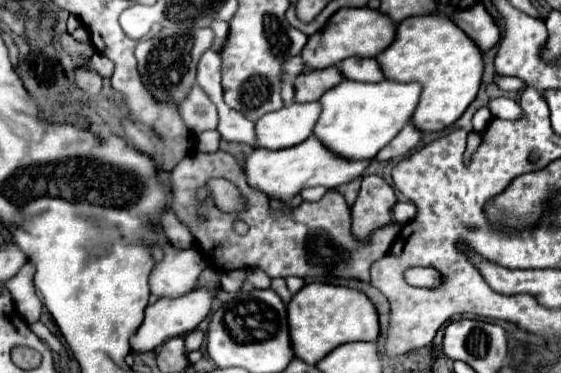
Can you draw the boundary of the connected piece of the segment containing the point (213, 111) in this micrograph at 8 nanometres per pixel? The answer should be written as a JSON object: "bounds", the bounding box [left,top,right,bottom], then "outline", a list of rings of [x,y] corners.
{"bounds":[179,85,219,135],"outline":[[[195,85],[185,103],[179,107],[179,115],[183,117],[185,125],[193,135],[207,131],[207,129],[217,129],[219,117],[217,117],[217,107],[211,103],[211,99],[205,95],[205,91]]]}

